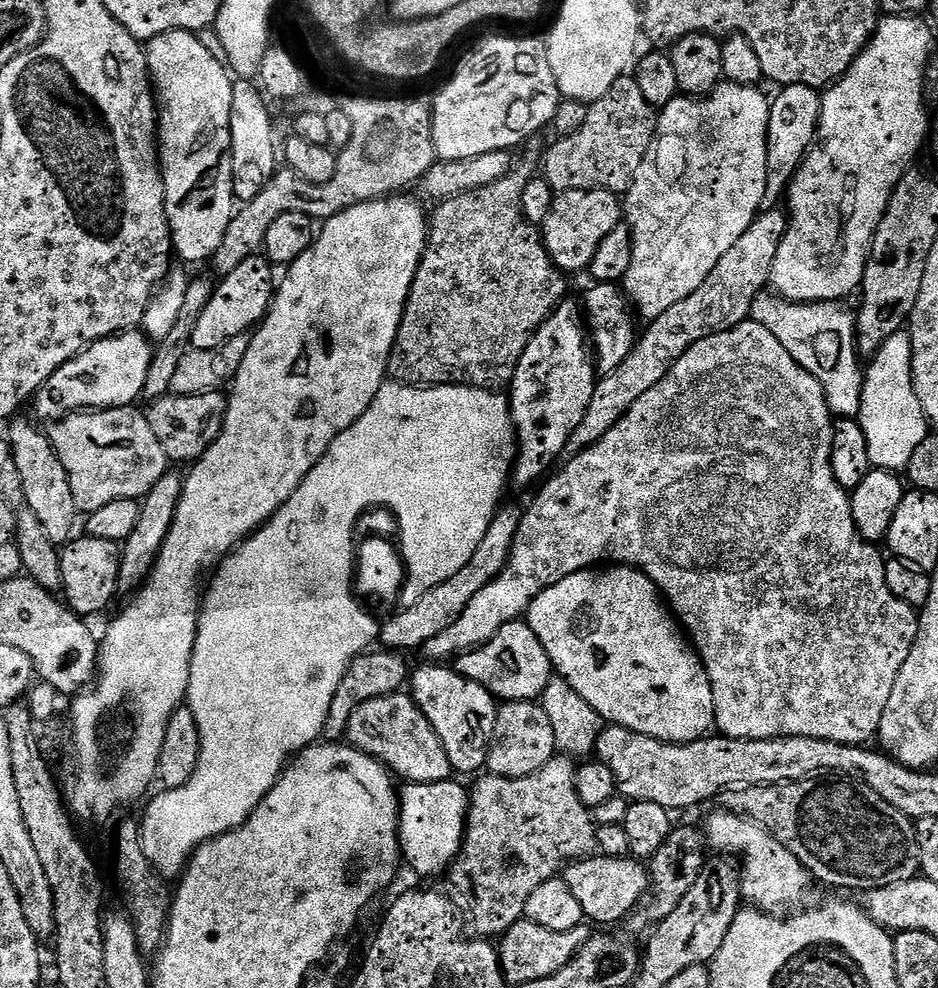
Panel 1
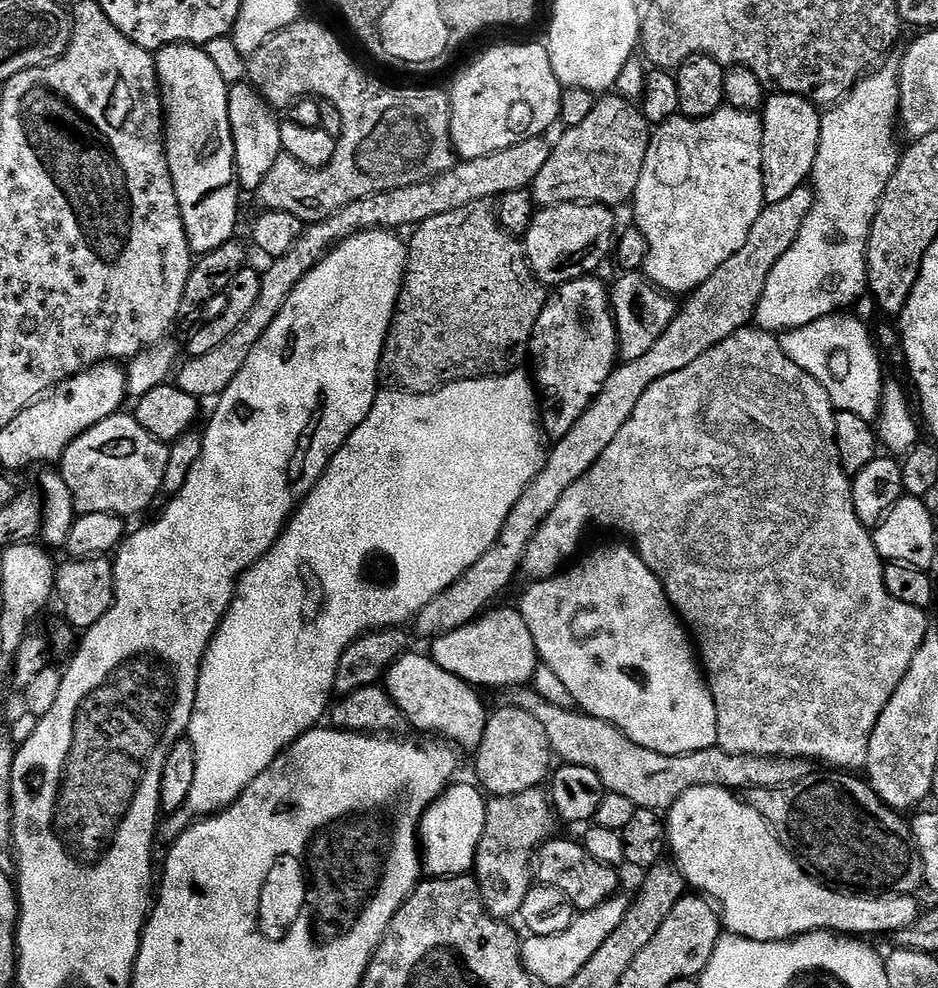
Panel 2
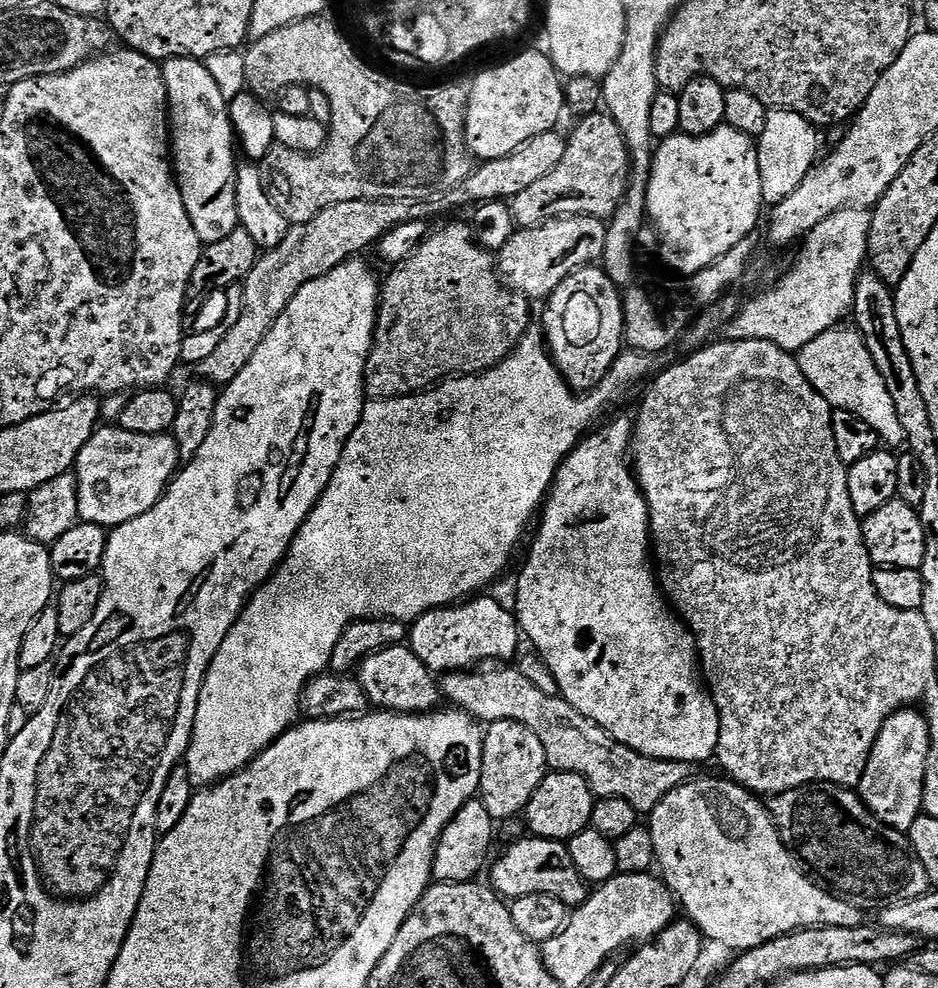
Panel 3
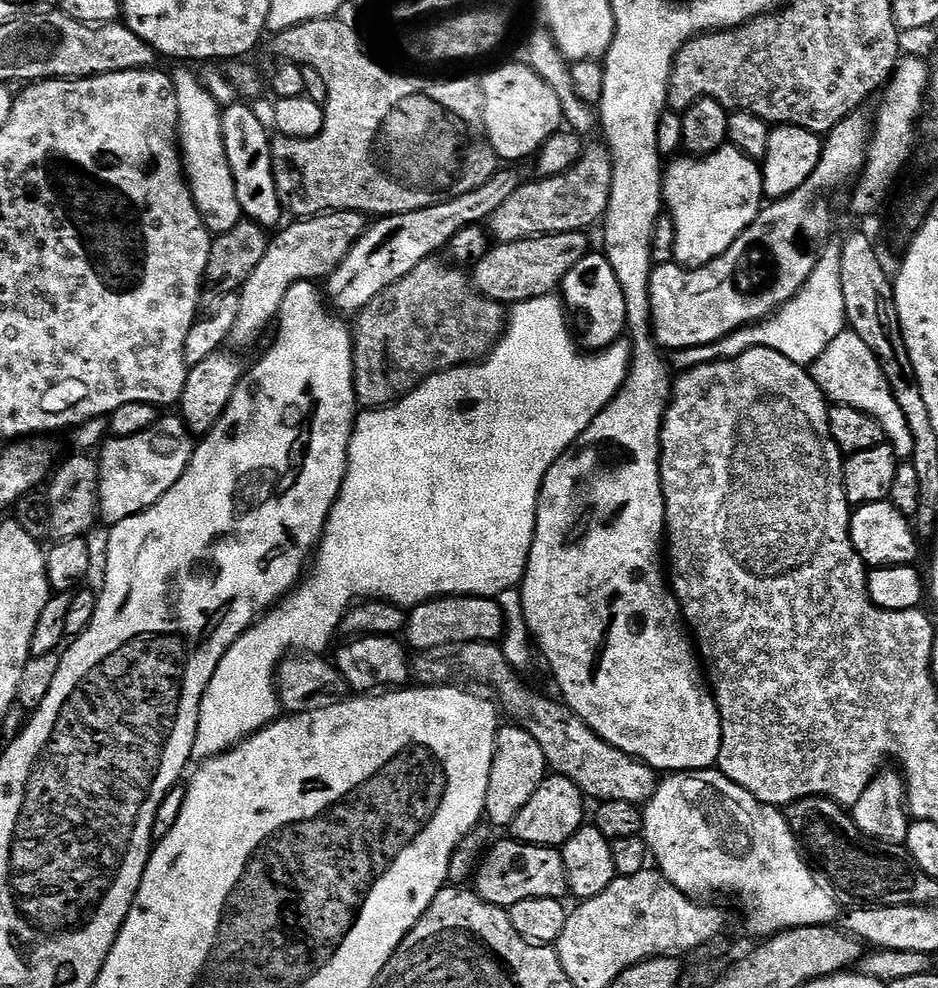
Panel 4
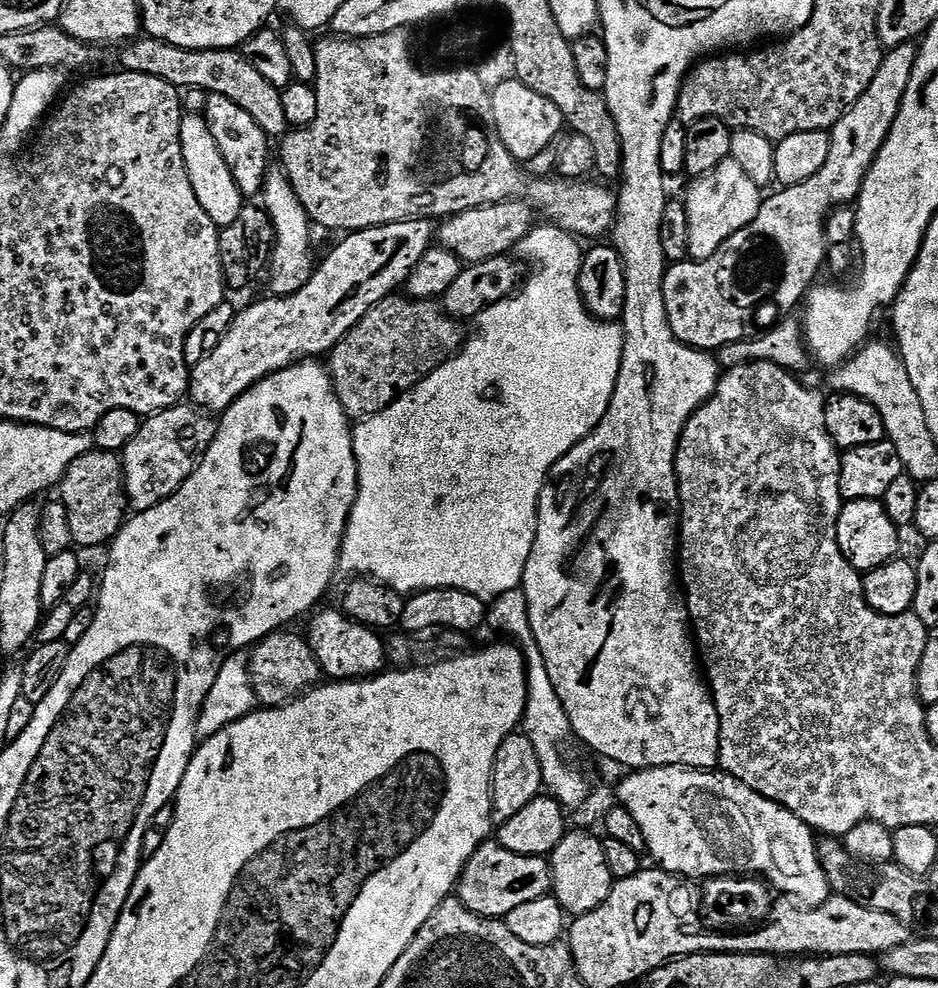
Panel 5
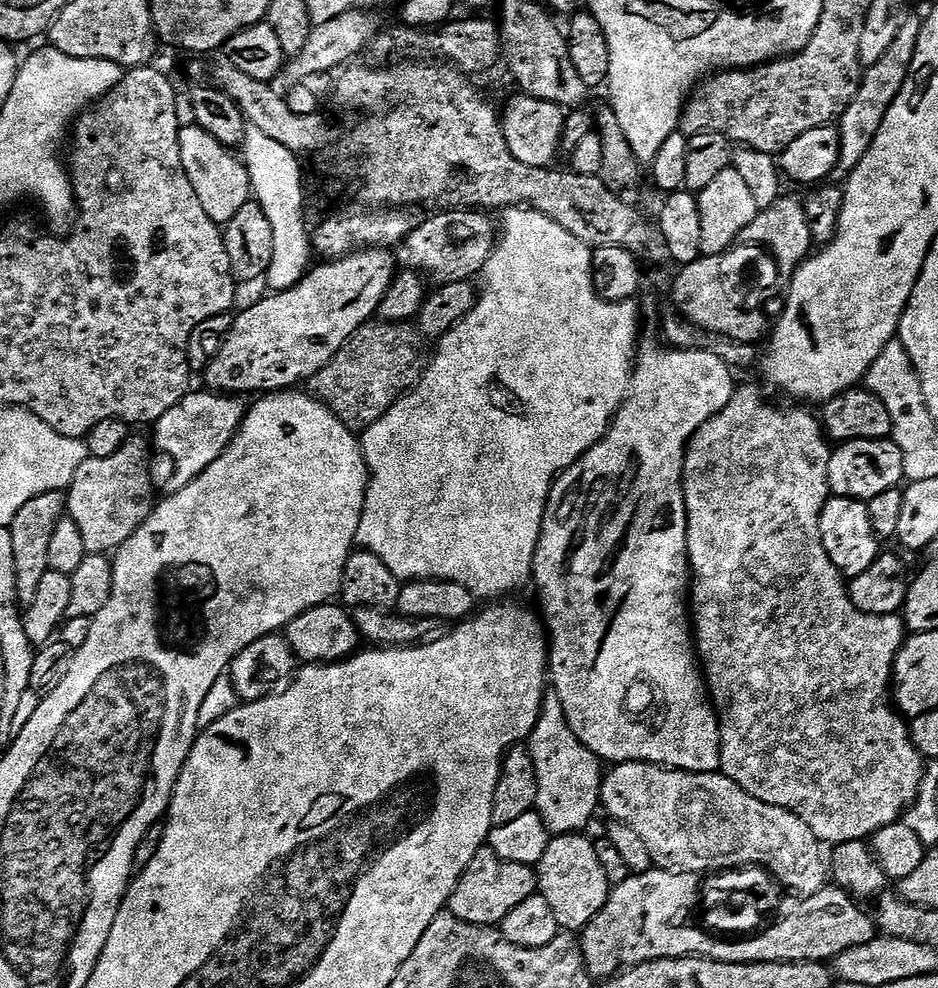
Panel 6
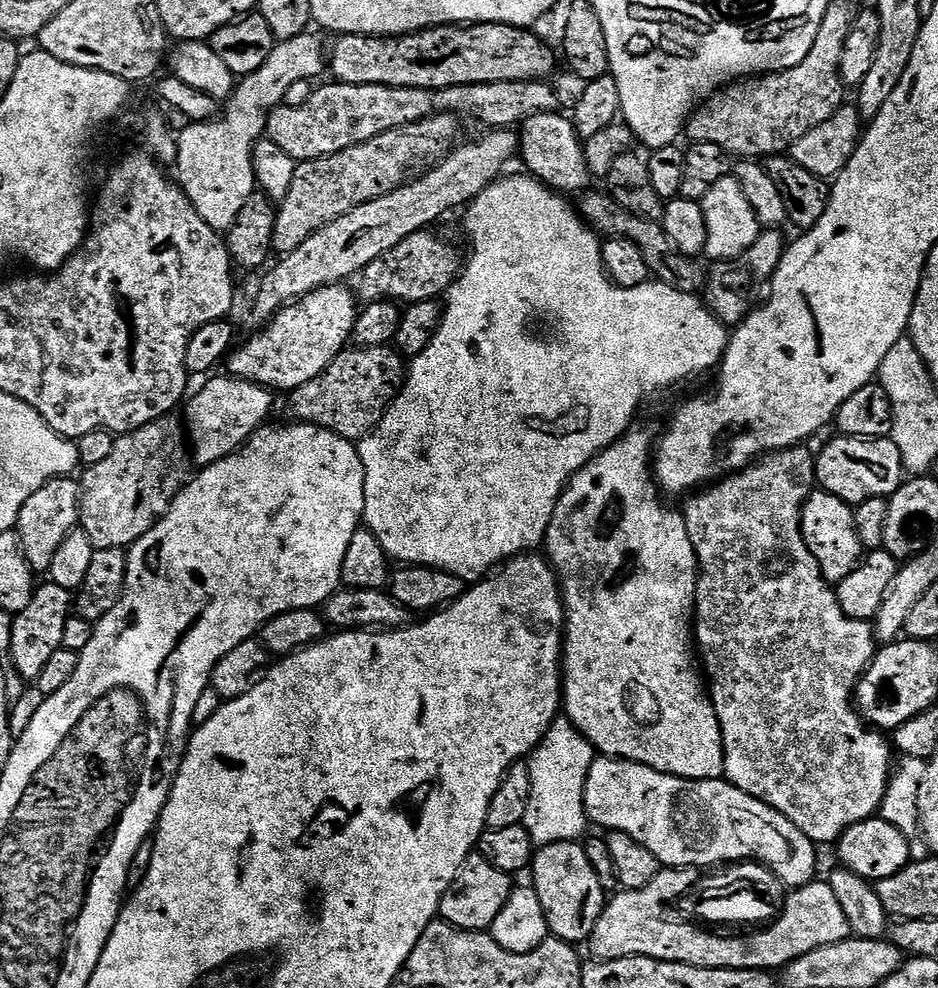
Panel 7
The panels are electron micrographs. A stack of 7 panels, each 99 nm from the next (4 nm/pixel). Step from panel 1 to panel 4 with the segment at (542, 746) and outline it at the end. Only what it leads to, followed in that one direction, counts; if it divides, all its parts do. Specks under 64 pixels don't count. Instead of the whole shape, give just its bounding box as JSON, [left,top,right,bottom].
[484,726,550,829]

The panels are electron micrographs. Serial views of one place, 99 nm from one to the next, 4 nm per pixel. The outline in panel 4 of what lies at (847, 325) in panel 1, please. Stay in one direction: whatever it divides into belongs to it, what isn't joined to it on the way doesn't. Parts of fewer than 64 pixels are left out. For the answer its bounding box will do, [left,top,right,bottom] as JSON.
[810,330,914,462]

